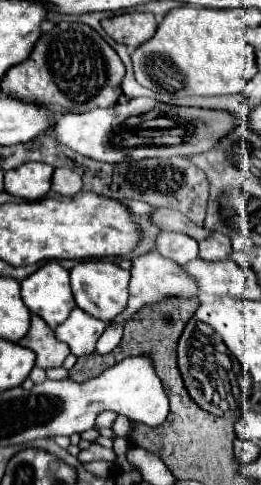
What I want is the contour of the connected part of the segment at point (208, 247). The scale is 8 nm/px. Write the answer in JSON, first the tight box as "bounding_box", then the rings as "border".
{"bounding_box":[200,233,232,261],"border":[[[210,233],[206,239],[200,241],[200,257],[210,259],[210,261],[226,261],[230,259],[232,251],[232,241],[224,233]]]}

